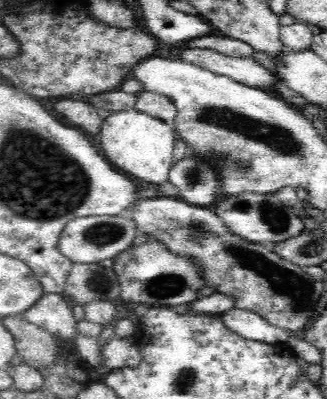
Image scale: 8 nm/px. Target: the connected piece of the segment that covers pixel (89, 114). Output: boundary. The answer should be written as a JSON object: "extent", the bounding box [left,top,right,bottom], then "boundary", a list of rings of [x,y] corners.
{"extent":[55,100,102,135],"boundary":[[[61,100],[55,104],[55,110],[63,116],[62,120],[79,126],[81,130],[95,135],[101,130],[102,121],[99,119],[97,109],[88,102],[75,102],[75,100]]]}

